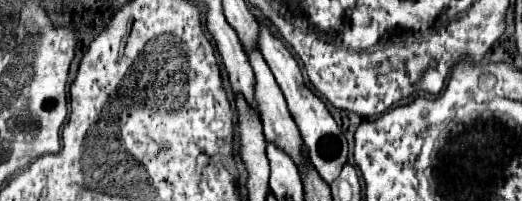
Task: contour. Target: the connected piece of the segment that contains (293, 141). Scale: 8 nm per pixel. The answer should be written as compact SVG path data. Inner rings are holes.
M250 48L248 50L248 62L254 70L254 100L256 100L256 106L258 106L258 112L260 112L260 120L264 124L264 136L268 142L278 142L278 146L284 146L284 150L290 154L290 158L296 162L298 170L302 170L302 156L298 154L298 150L304 146L302 138L300 138L300 130L286 106L286 100L282 98L282 92L278 90L278 84L274 82L274 76L266 64L266 60L262 58L262 54L256 50L256 48Z

